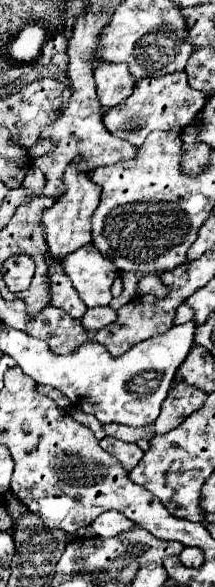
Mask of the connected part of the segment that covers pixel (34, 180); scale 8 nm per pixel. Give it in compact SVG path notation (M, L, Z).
M31 166L31 168L27 170L25 180L23 180L23 188L43 188L43 186L45 186L43 174L41 174L35 166Z

